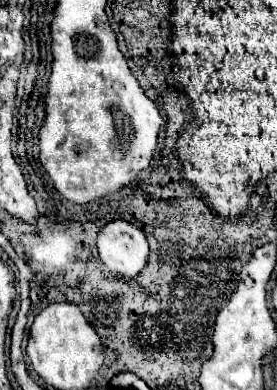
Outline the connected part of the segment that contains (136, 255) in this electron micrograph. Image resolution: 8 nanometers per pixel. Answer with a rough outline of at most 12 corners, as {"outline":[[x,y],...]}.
{"outline":[[126,220],[96,244],[110,272],[134,278],[148,266],[148,240]]}

